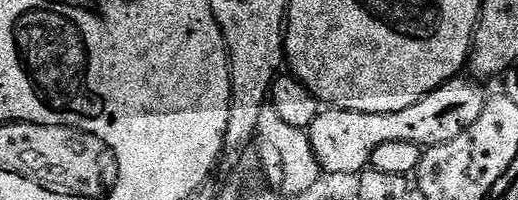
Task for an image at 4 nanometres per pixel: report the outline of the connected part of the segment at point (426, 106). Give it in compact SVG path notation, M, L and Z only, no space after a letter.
M463 80L446 81L425 95L422 101L413 103L413 107L405 107L405 111L355 113L352 109L324 108L307 130L320 170L324 174L336 173L339 177L347 177L350 173L358 175L370 166L373 151L377 151L377 147L382 147L384 143L413 143L430 147L457 139L461 131L477 123L477 115L481 115L488 99L488 94L483 93L478 80Z

